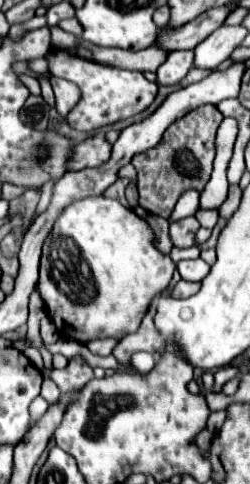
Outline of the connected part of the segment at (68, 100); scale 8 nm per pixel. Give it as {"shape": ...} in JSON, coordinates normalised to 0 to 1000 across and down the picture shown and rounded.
{"shape":[[[196,151],[196,167],[212,176],[212,188],[220,188],[220,225],[236,229],[244,242],[268,242],[268,233],[292,225],[292,217],[316,209],[324,192],[316,192],[316,180],[292,176],[284,167],[260,167],[260,163],[228,163],[220,155]]]}

